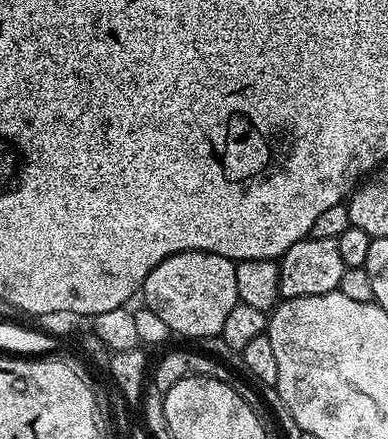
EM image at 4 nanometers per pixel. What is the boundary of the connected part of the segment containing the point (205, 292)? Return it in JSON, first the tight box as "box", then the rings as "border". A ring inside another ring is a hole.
{"box":[141,251,239,341],"border":[[[181,251],[148,273],[141,295],[145,306],[157,313],[175,336],[187,335],[195,341],[221,336],[228,313],[239,303],[235,260],[211,251]]]}

